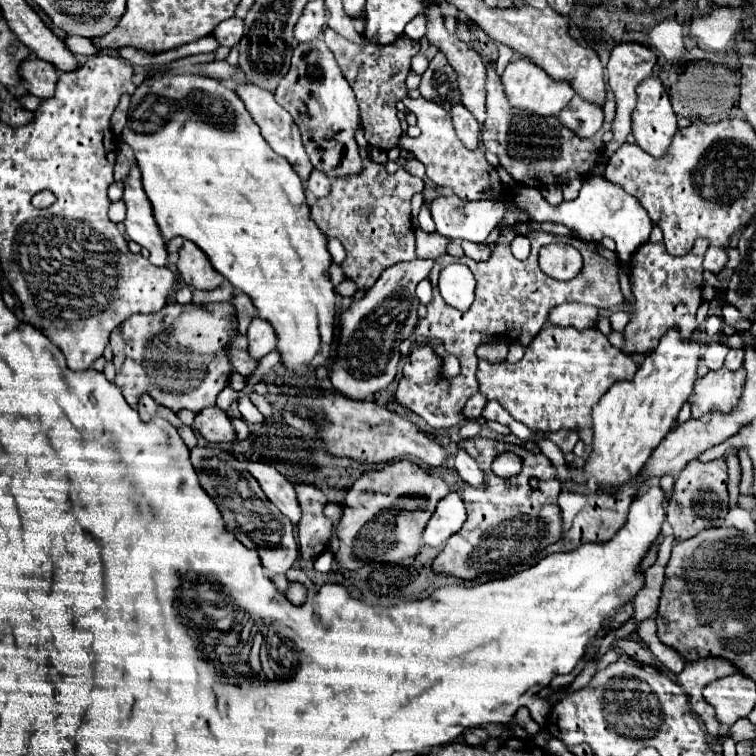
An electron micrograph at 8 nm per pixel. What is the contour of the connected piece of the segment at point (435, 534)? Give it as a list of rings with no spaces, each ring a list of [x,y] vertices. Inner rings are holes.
[[[449,493],[441,503],[437,503],[437,511],[433,519],[429,519],[423,531],[423,543],[427,547],[443,547],[447,537],[457,533],[465,523],[465,505],[457,493]]]

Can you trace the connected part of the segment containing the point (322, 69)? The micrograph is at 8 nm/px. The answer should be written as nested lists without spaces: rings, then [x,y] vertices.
[[[299,43],[289,73],[275,89],[277,103],[287,109],[301,131],[303,147],[313,167],[325,171],[329,177],[353,175],[361,171],[359,147],[355,129],[359,127],[359,107],[347,79],[341,75],[333,53],[319,43]]]

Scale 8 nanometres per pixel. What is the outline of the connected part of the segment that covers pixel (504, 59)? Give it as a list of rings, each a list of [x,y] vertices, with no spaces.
[[[489,37],[489,40],[492,41],[497,47],[499,51],[499,57],[496,61],[495,68],[496,72],[501,76],[513,57],[513,50],[498,41],[495,41]]]

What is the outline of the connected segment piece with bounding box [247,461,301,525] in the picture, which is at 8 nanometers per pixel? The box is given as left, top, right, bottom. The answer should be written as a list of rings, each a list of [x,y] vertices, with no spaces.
[[[249,461],[247,463],[247,471],[259,481],[261,489],[265,491],[267,499],[271,503],[275,503],[279,507],[279,511],[283,515],[287,515],[291,519],[291,523],[295,525],[301,517],[301,509],[295,497],[295,489],[293,483],[281,475],[273,463],[263,463],[263,461]]]

